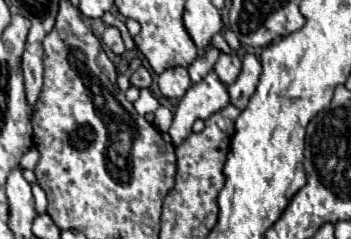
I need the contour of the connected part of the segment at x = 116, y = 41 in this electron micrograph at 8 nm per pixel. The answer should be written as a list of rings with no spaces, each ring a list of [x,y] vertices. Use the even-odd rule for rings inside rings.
[[[108,27],[104,31],[104,35],[102,35],[102,41],[104,41],[104,45],[108,45],[112,49],[114,55],[124,55],[126,53],[122,37],[120,37],[120,31],[116,27]]]

